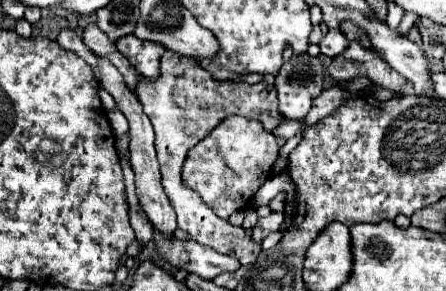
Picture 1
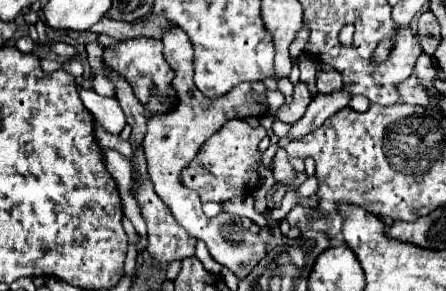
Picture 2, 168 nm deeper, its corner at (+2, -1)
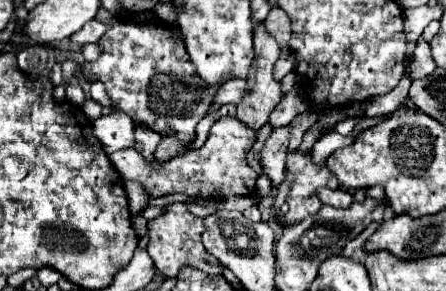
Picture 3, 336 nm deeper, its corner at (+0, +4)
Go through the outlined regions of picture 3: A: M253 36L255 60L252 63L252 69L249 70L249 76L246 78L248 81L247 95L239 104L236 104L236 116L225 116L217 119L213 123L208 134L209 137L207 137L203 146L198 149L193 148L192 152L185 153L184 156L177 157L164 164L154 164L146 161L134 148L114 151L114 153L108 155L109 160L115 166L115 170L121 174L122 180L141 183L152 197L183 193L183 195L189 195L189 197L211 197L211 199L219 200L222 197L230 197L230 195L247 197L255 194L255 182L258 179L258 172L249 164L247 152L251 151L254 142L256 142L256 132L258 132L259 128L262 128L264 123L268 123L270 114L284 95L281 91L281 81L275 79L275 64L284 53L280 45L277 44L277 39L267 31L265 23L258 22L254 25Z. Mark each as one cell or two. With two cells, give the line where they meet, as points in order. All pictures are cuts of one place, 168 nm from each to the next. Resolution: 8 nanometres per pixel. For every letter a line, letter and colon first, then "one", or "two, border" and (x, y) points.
A: two, border (235, 116), (246, 124), (256, 131)

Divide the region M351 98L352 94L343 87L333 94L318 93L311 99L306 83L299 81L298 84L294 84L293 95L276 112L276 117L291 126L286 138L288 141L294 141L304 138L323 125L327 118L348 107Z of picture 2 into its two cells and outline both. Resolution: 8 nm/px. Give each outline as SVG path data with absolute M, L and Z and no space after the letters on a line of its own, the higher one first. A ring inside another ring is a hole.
M299 81L298 84L294 84L293 95L276 112L276 117L288 125L293 124L293 122L299 121L299 118L307 110L308 103L311 102L308 86L306 86L306 83Z
M345 87L333 94L318 93L315 98L312 98L312 102L308 103L307 110L299 118L299 121L290 124L291 130L286 138L288 141L304 138L311 131L323 125L327 118L331 118L334 114L339 113L339 110L348 107L347 104L351 98L352 94L349 94Z

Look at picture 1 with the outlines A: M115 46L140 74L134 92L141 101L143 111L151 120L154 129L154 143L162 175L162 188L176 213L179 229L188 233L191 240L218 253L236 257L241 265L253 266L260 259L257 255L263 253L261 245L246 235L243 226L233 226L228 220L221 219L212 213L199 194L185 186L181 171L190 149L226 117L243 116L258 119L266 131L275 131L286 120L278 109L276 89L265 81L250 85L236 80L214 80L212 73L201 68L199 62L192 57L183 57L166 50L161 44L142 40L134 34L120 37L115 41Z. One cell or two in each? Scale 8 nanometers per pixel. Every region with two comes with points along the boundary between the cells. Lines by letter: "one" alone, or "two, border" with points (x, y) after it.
A: two, border (165, 49), (159, 60), (158, 74), (152, 79), (144, 75), (140, 76)

